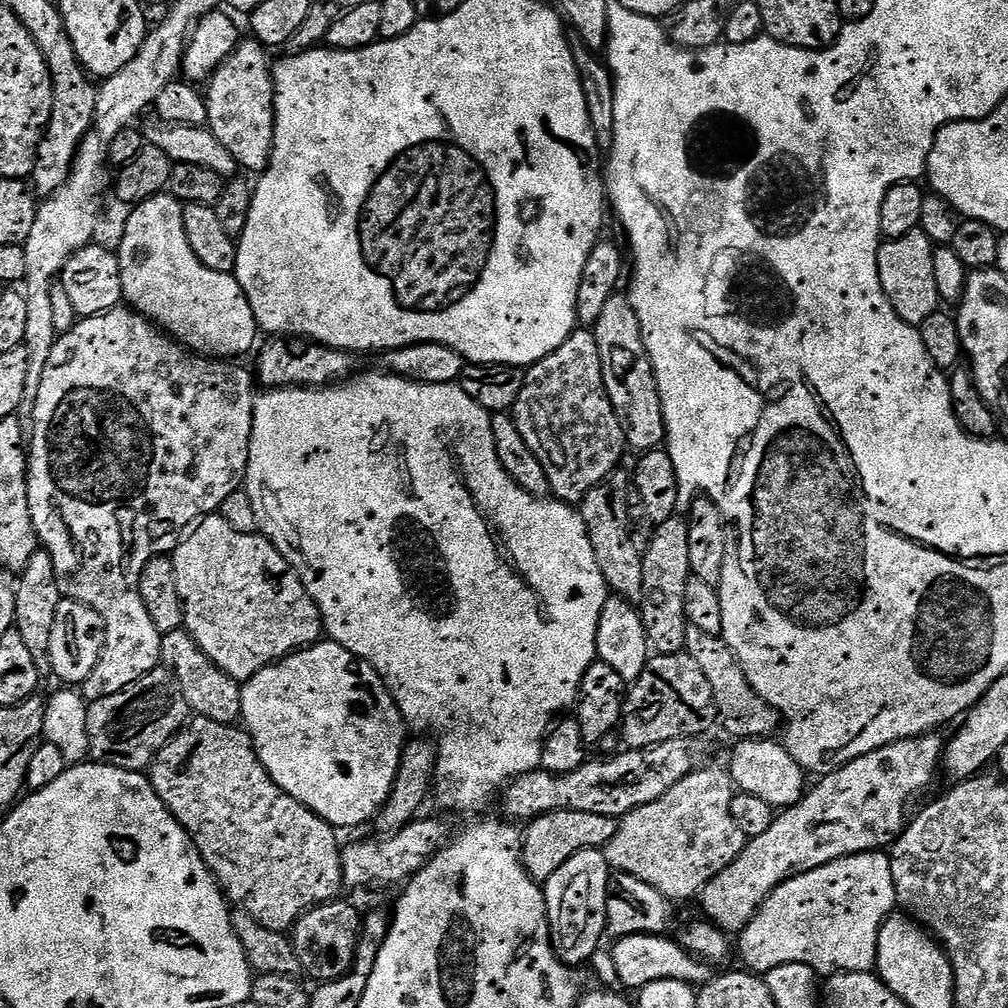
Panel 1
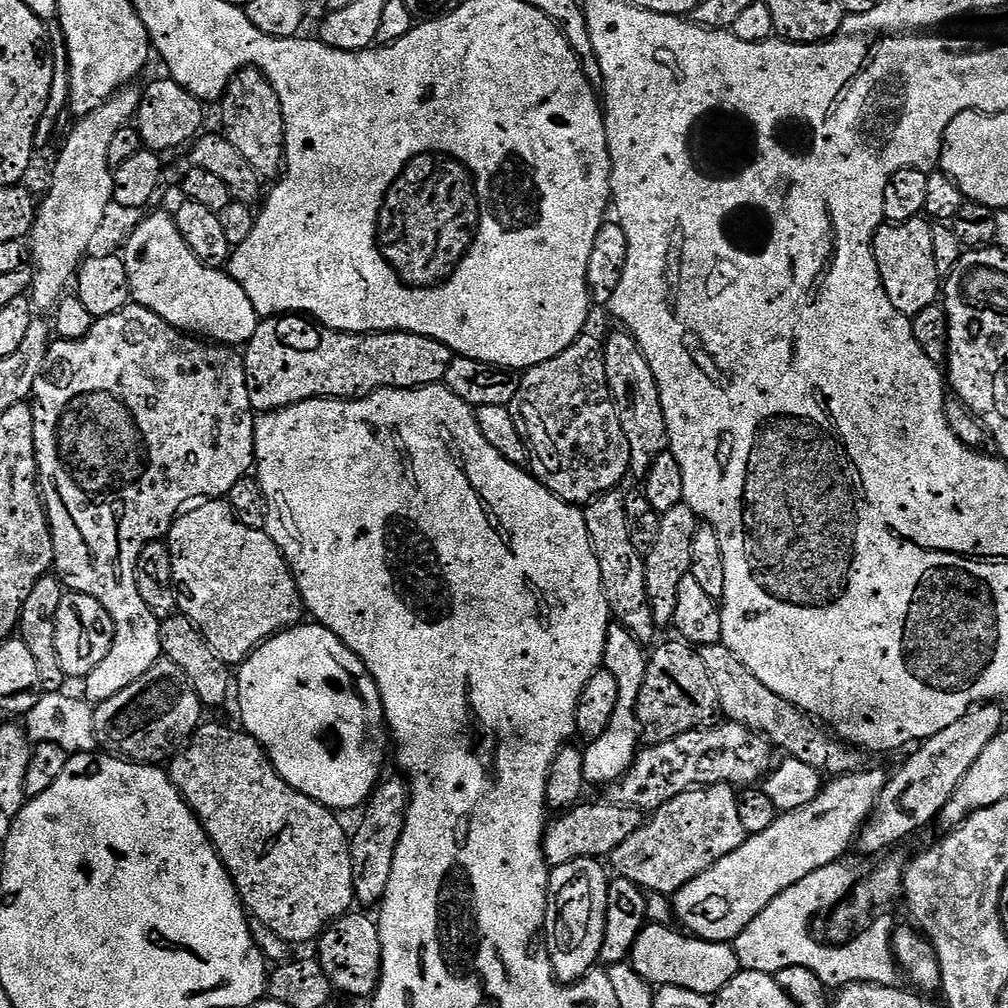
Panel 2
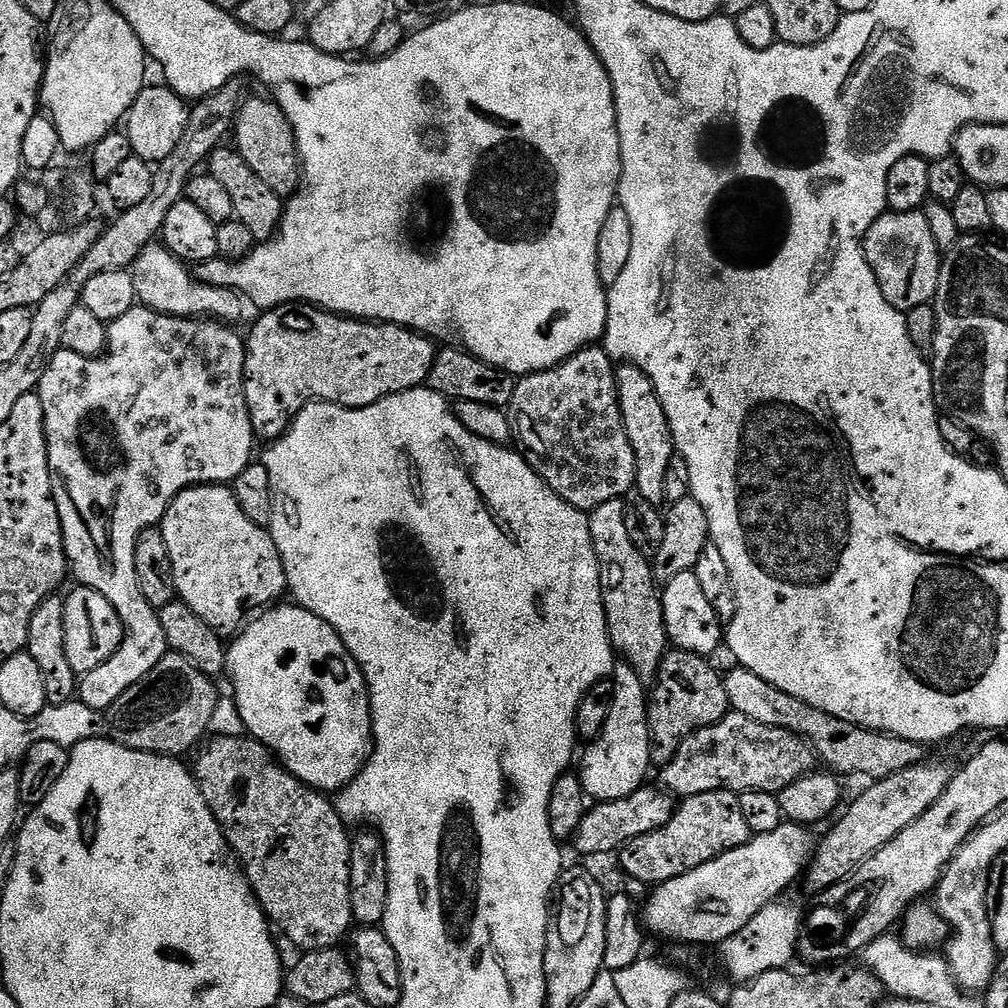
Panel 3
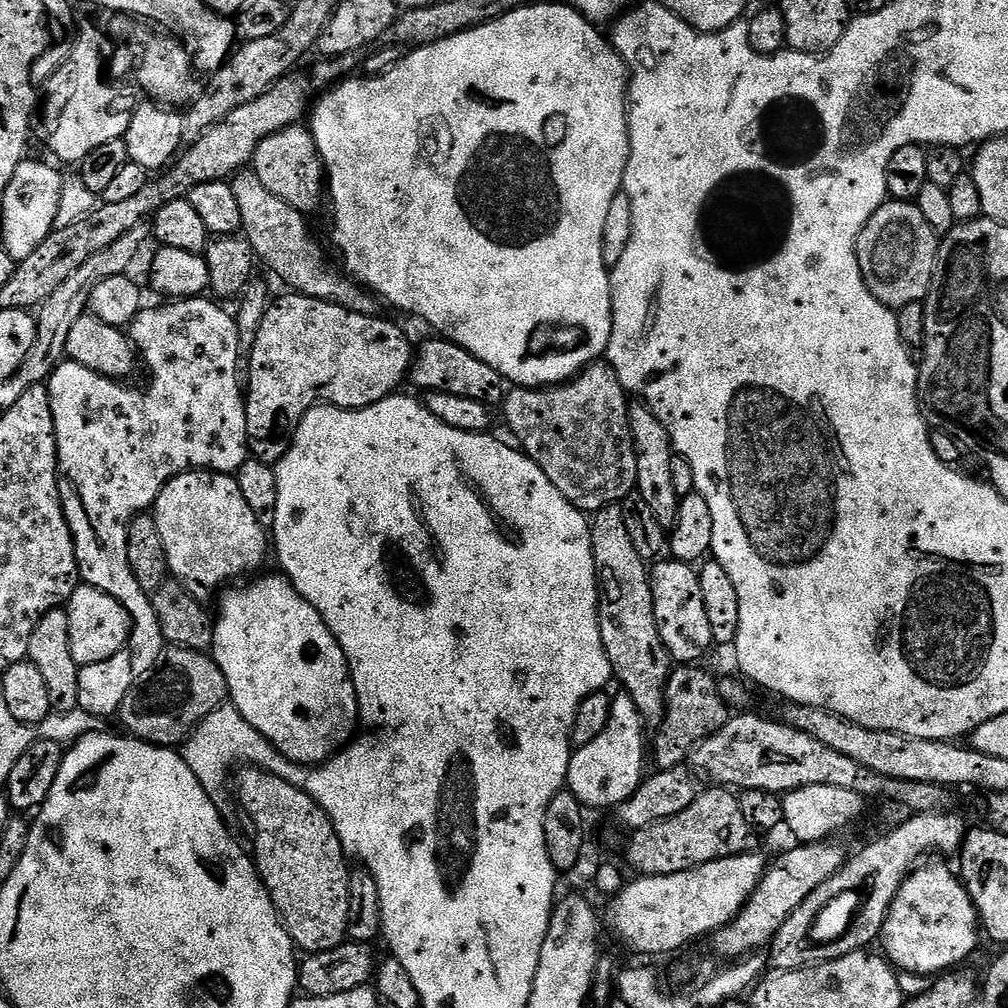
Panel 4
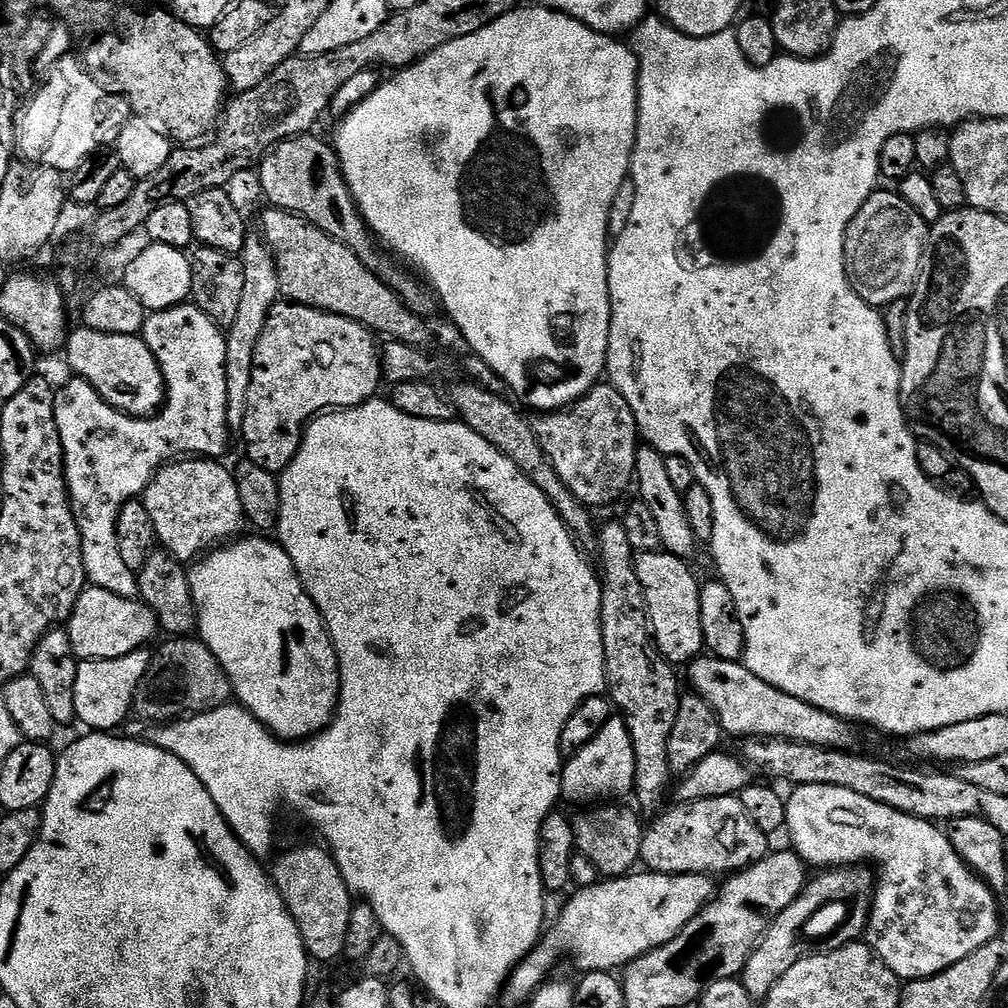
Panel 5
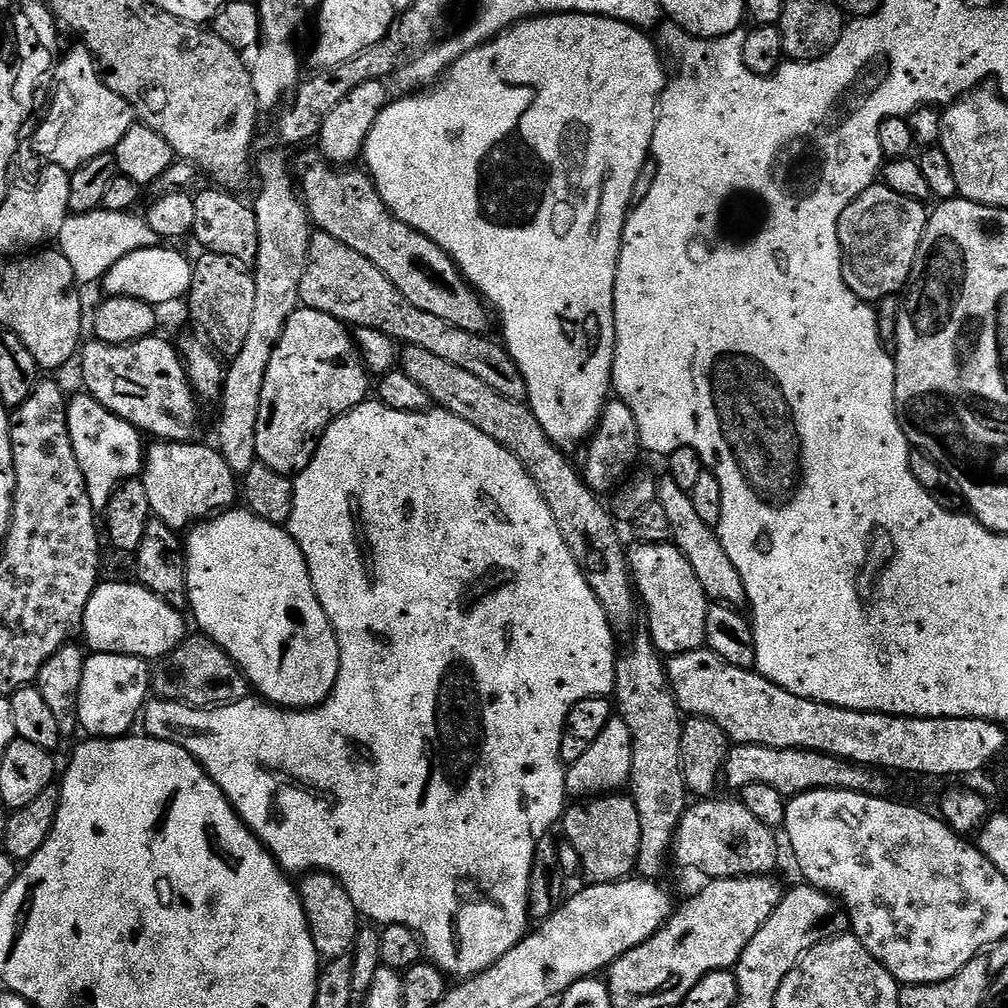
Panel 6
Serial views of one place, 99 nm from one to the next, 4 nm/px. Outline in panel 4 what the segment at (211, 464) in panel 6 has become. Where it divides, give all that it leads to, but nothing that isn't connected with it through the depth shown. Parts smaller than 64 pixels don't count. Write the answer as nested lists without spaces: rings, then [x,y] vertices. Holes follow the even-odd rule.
[[[193,470],[178,474],[174,479],[168,480],[158,494],[154,515],[158,522],[158,534],[162,534],[169,573],[187,586],[201,602],[207,601],[208,592],[219,593],[225,586],[239,581],[236,579],[247,572],[259,573],[264,559],[270,556],[269,533],[265,525],[258,522],[254,510],[250,510],[246,497],[242,495],[242,486],[238,486],[235,475],[231,472]]]

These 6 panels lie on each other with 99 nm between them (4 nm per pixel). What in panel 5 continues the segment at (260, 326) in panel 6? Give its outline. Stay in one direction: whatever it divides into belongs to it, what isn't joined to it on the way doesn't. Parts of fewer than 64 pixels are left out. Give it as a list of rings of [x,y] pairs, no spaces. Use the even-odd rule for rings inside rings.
[[[249,243],[242,253],[246,270],[246,290],[242,294],[242,306],[238,306],[238,318],[227,329],[228,350],[226,368],[228,370],[228,423],[233,429],[244,426],[244,415],[248,412],[248,388],[252,384],[252,363],[256,354],[272,307],[282,296],[281,274],[275,255],[263,243]]]

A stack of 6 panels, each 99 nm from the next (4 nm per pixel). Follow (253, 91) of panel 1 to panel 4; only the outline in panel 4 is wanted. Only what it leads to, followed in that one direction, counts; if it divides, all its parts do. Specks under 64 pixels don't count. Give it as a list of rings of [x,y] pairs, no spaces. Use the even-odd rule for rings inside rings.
[[[303,123],[292,124],[280,132],[270,134],[256,147],[252,155],[251,171],[256,173],[258,182],[270,190],[282,202],[290,202],[299,212],[312,214],[326,196],[326,173],[311,131]]]

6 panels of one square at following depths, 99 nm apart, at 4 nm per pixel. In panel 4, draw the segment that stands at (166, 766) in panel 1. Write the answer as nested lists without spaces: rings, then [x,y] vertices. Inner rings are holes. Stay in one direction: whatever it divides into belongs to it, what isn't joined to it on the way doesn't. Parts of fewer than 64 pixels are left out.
[[[241,767],[234,784],[240,787],[240,804],[245,814],[256,823],[256,869],[292,943],[304,954],[334,950],[345,943],[350,910],[350,860],[322,806],[318,806],[318,802],[298,786],[263,772],[261,768]]]

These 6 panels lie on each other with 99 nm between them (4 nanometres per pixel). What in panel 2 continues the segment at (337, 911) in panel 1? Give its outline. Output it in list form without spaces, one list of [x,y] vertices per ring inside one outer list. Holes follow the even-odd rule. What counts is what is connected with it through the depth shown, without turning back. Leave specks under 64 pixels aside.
[[[360,910],[347,912],[339,920],[332,921],[318,937],[320,944],[320,953],[318,959],[326,978],[332,983],[333,989],[337,993],[345,992],[348,996],[371,997],[380,984],[380,971],[382,970],[382,942],[380,941],[380,930],[375,919],[363,916]]]

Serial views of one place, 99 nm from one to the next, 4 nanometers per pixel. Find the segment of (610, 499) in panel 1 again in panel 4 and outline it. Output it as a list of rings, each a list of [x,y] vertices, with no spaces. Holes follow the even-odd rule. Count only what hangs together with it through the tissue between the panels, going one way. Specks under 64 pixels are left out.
[[[611,504],[591,517],[592,553],[598,573],[600,590],[600,629],[602,630],[602,646],[606,650],[606,658],[610,658],[613,677],[618,681],[623,691],[634,698],[634,706],[638,706],[638,714],[645,725],[656,726],[664,719],[664,691],[668,678],[674,671],[674,661],[668,655],[668,647],[658,634],[658,622],[654,614],[654,598],[652,597],[652,582],[650,568],[634,548],[629,531],[623,517],[620,504]]]

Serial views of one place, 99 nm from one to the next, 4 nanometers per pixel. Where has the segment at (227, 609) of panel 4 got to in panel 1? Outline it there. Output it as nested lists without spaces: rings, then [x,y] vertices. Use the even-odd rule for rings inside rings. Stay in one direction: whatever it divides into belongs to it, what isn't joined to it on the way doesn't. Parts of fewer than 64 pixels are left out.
[[[324,638],[319,642],[308,645],[307,648],[300,649],[299,652],[292,653],[285,660],[277,660],[268,668],[263,668],[258,674],[254,674],[248,680],[243,681],[240,689],[240,701],[242,710],[240,720],[257,752],[260,753],[260,761],[264,763],[264,769],[270,774],[270,778],[277,784],[283,792],[290,794],[298,802],[302,802],[314,814],[318,814],[327,824],[331,824],[337,830],[343,828],[356,828],[359,824],[375,821],[381,806],[386,802],[390,790],[396,781],[396,775],[400,769],[400,760],[404,757],[404,746],[406,743],[406,725],[404,715],[398,710],[396,699],[388,693],[388,685],[384,683],[384,678],[379,676],[365,660],[355,659],[352,653],[347,652],[340,644]]]

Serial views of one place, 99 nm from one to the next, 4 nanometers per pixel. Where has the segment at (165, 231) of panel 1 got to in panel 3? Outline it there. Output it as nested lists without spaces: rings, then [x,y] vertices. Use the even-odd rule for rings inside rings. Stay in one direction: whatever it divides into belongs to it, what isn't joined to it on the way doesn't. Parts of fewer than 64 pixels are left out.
[[[151,244],[136,259],[131,268],[135,282],[137,299],[147,308],[168,316],[189,318],[213,318],[222,322],[236,322],[244,307],[241,297],[231,289],[211,287],[201,283],[187,268],[162,244]]]

